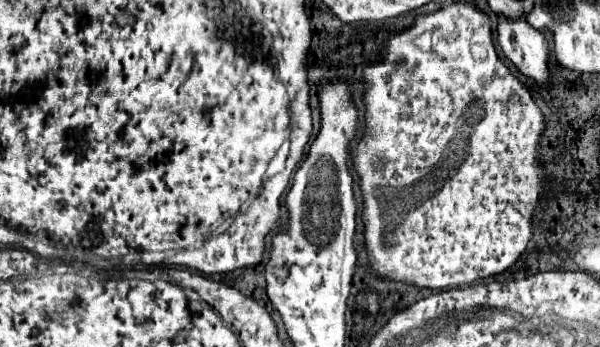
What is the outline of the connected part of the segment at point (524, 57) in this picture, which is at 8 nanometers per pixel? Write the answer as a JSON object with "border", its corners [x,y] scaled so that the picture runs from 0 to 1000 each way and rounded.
{"border":[[[830,46],[830,121],[843,167],[880,225],[903,248],[917,248],[913,202],[913,121],[903,92],[887,81],[880,63],[847,58]]]}

